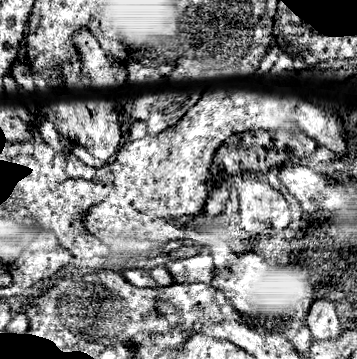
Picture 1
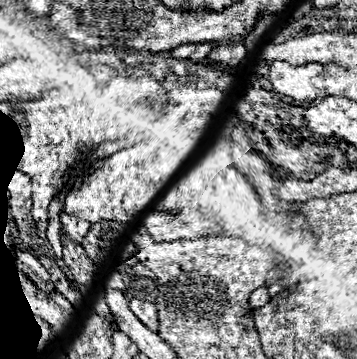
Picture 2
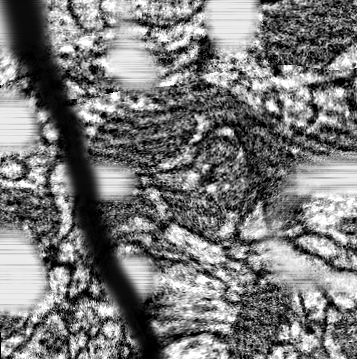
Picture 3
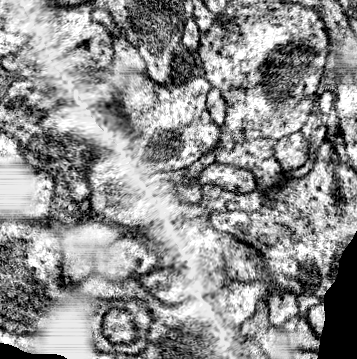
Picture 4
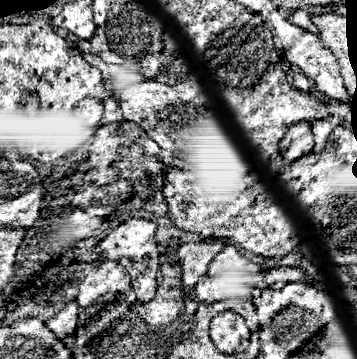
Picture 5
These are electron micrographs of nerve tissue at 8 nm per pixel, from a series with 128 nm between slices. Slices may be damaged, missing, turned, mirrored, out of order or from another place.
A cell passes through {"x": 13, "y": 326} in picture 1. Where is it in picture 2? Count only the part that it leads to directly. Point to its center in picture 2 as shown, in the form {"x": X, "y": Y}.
{"x": 40, "y": 3}

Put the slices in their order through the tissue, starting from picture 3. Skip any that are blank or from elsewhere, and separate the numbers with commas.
3, 5, 4, 1, 2

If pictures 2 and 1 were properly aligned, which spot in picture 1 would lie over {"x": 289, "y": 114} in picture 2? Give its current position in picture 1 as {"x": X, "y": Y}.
{"x": 259, "y": 155}

